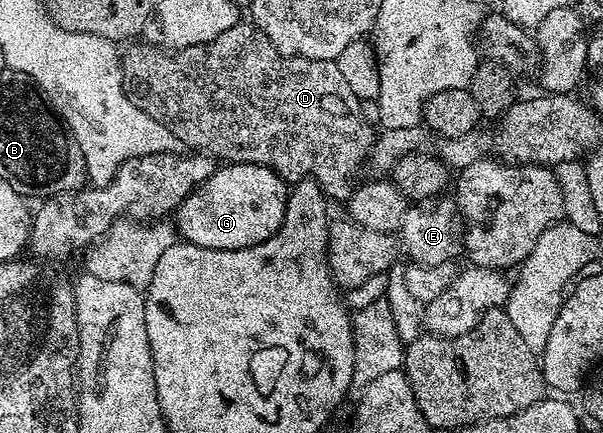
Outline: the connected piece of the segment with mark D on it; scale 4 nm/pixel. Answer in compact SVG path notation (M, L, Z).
M239 21L236 25L232 25L232 29L224 29L207 43L197 43L191 47L179 47L166 51L161 51L158 47L130 47L124 51L122 55L122 88L128 101L132 101L132 105L136 105L136 109L144 109L144 113L148 113L148 117L160 121L160 125L164 125L178 138L179 144L183 148L194 153L209 155L215 161L264 165L275 171L290 185L299 183L302 179L315 179L322 192L327 196L335 195L342 201L349 200L350 194L354 192L356 180L359 178L359 176L357 177L358 170L360 172L363 170L366 157L370 154L370 147L374 144L376 131L364 119L363 100L358 99L352 93L351 88L344 81L343 74L337 68L335 60L301 59L295 55L282 55L274 48L272 41L268 41L268 37L264 37L264 33L260 33L260 29L250 21Z

